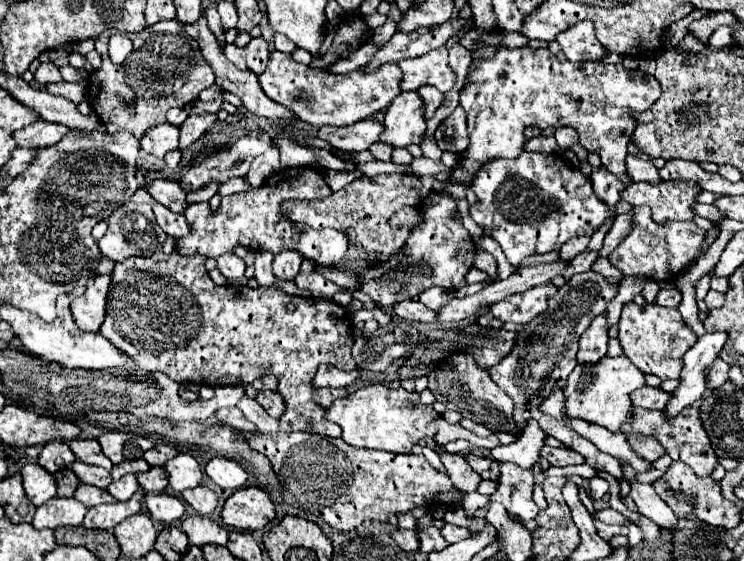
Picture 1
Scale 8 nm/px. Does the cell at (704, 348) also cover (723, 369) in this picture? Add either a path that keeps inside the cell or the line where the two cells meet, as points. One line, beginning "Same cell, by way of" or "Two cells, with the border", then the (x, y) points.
Two cells, with the border (708, 392), (708, 373), (709, 370), (712, 370), (714, 361), (718, 357)

